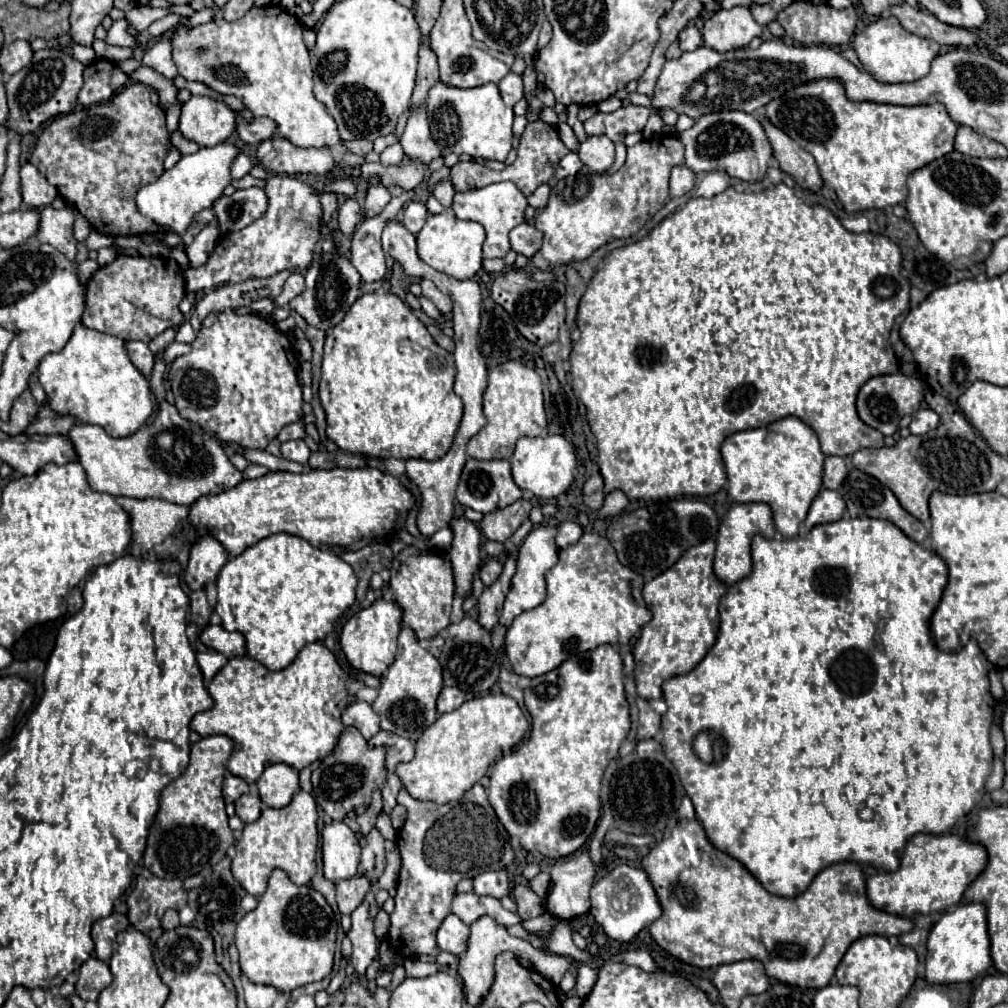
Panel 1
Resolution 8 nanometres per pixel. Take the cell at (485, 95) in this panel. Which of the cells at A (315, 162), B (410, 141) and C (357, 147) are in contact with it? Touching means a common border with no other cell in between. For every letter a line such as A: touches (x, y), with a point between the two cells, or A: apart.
A: apart
B: touches (430, 131)
C: apart

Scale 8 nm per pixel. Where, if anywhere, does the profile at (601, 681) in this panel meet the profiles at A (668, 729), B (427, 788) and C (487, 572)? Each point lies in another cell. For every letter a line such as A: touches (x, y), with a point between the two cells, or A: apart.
A: apart
B: touches (513, 748)
C: apart

